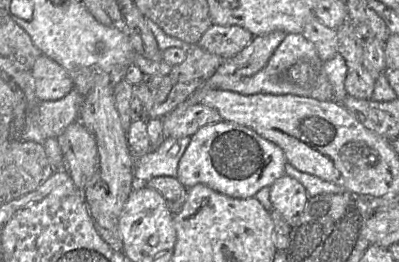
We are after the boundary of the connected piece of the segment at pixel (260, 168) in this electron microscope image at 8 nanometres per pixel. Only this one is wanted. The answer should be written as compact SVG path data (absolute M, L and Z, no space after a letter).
M218 121L199 128L178 164L178 180L187 188L204 184L232 198L250 198L285 174L283 150L252 129Z

